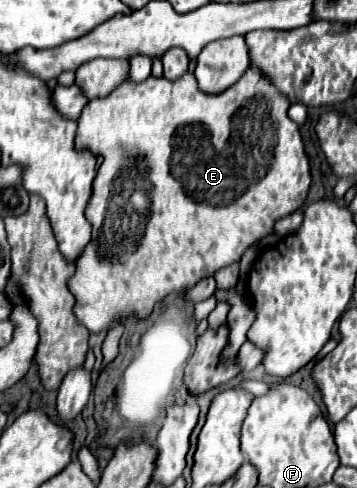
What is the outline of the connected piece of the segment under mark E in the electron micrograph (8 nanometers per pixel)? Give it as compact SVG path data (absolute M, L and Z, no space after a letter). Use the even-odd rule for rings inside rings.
M248 68L248 72L240 78L240 82L236 82L234 86L230 86L228 90L224 90L222 94L216 94L216 96L208 96L208 94L200 92L194 74L186 72L176 82L170 82L166 78L154 78L154 76L146 78L142 84L122 82L108 96L98 98L98 100L90 100L86 104L86 108L82 110L82 114L78 118L78 134L76 134L76 140L74 140L74 148L76 150L90 150L94 156L102 156L104 162L100 166L100 172L94 178L92 198L90 198L90 204L88 204L88 210L86 210L86 218L92 224L92 238L86 244L86 248L82 250L82 256L78 258L78 268L76 268L76 274L68 282L68 288L76 298L74 314L76 314L78 322L88 328L88 332L94 332L94 334L108 332L112 326L124 324L128 318L146 320L154 312L154 306L164 302L168 294L190 290L198 280L202 280L206 276L212 276L216 270L224 268L226 264L238 262L240 254L246 250L246 246L250 246L252 242L256 242L256 240L264 238L266 234L270 234L272 224L278 218L284 218L284 216L288 216L290 212L294 212L302 206L302 202L306 200L308 188L310 188L310 166L308 166L308 156L306 156L306 150L304 150L304 144L302 144L302 138L300 138L300 132L298 132L298 124L292 122L286 114L288 106L290 106L290 102L262 74L258 74L254 68ZM232 118L234 118L234 156L224 152L230 146ZM144 164L150 164L150 182L144 176L146 174Z

